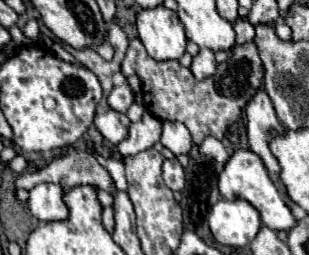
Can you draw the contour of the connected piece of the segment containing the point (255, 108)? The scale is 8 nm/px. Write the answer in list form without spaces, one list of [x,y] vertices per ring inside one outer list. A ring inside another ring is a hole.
[[[262,88],[256,90],[256,94],[244,106],[244,112],[246,112],[246,118],[248,118],[250,150],[256,152],[262,158],[262,162],[264,162],[266,170],[272,174],[278,190],[282,194],[286,194],[284,186],[280,184],[280,178],[278,178],[280,168],[276,168],[276,160],[272,160],[272,152],[268,152],[268,128],[282,128],[282,124],[276,118],[274,106],[272,106],[266,90],[262,90]]]

